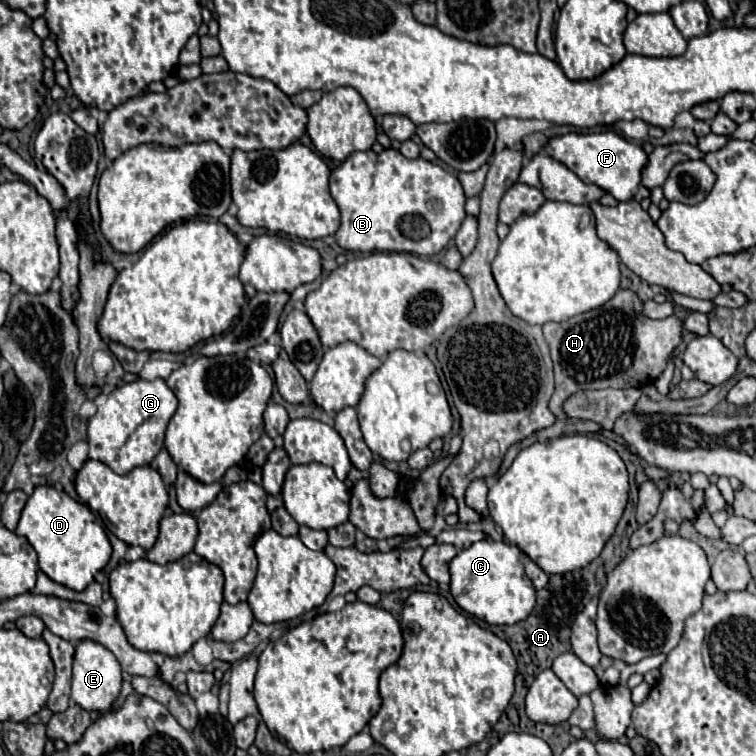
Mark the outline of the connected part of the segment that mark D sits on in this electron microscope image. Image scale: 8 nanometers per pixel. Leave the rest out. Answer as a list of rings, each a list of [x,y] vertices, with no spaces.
[[[51,486],[35,488],[33,496],[27,500],[21,520],[15,530],[19,536],[27,538],[39,556],[39,568],[57,584],[67,586],[71,590],[85,590],[95,574],[101,572],[111,558],[109,538],[99,522],[95,522],[93,512],[67,496],[65,492],[57,492]]]

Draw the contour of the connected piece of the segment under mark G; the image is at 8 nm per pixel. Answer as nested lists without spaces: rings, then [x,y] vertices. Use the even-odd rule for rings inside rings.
[[[159,378],[153,382],[147,382],[147,380],[127,382],[123,386],[113,388],[109,394],[99,394],[93,402],[97,406],[97,414],[89,418],[89,434],[87,434],[89,458],[107,464],[117,474],[127,474],[137,466],[147,466],[157,456],[157,452],[163,448],[163,436],[165,436],[167,424],[177,410],[175,394],[167,388],[165,380],[159,380]]]

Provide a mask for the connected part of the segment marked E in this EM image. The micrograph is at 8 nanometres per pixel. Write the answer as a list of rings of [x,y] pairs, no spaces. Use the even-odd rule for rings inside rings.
[[[81,640],[75,648],[71,698],[87,712],[109,712],[113,702],[119,698],[119,692],[121,692],[121,666],[117,658],[105,646],[91,640]]]

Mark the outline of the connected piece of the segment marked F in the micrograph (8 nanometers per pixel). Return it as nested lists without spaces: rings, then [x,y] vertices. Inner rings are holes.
[[[613,130],[607,132],[593,132],[593,134],[565,134],[559,138],[549,140],[547,144],[547,154],[565,164],[571,172],[575,172],[585,184],[595,184],[609,192],[617,202],[631,200],[641,186],[641,172],[649,164],[649,158],[645,150],[629,142],[627,138],[619,136]]]

